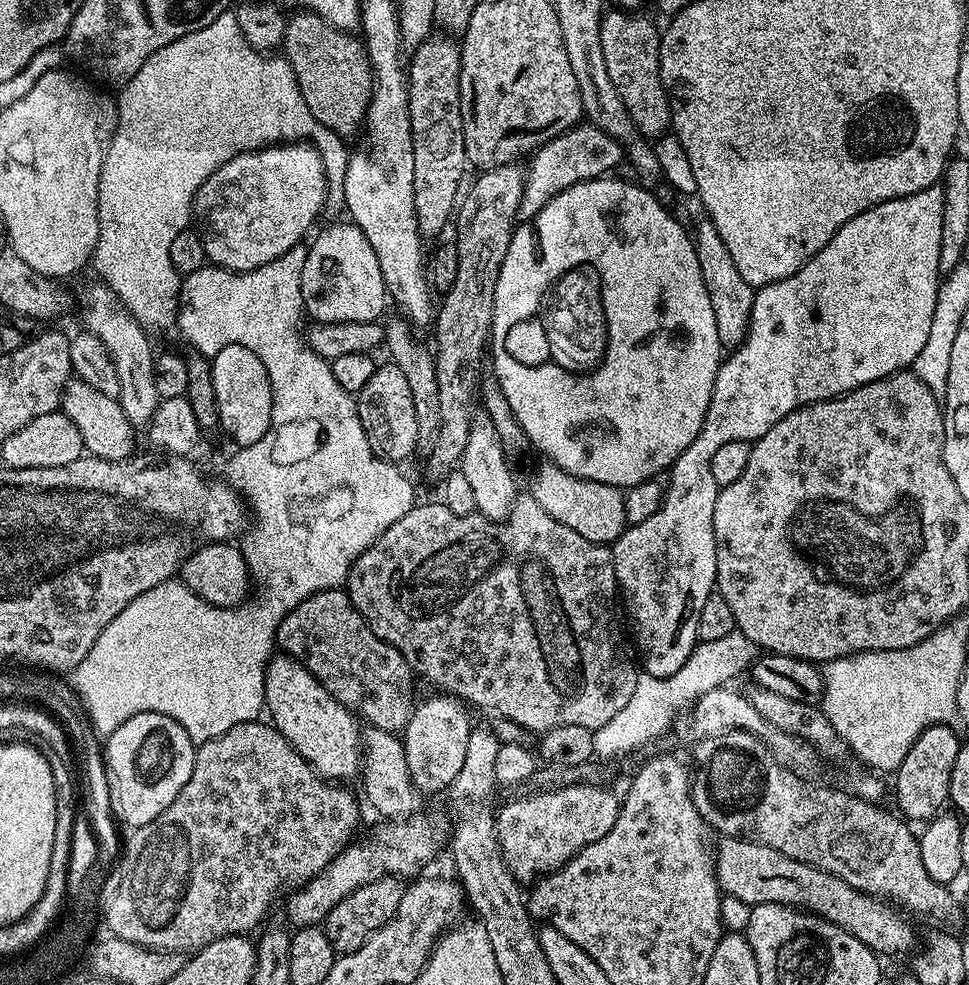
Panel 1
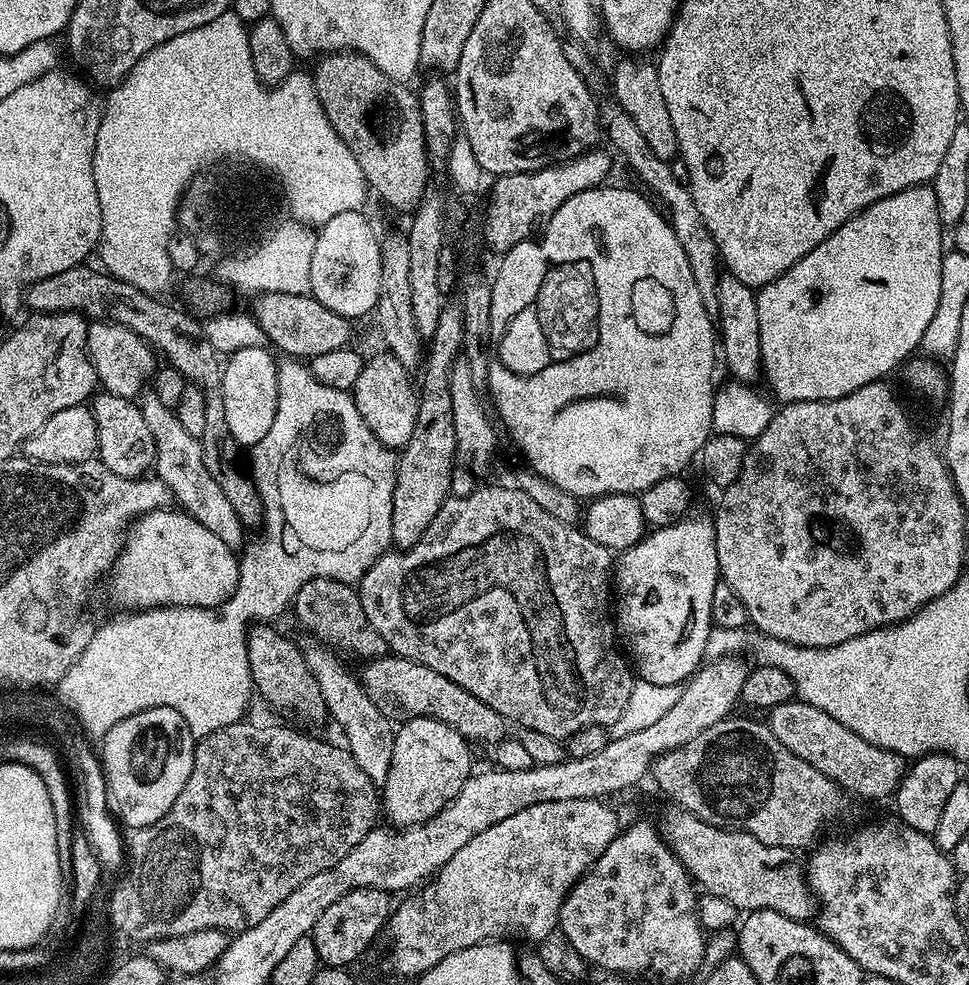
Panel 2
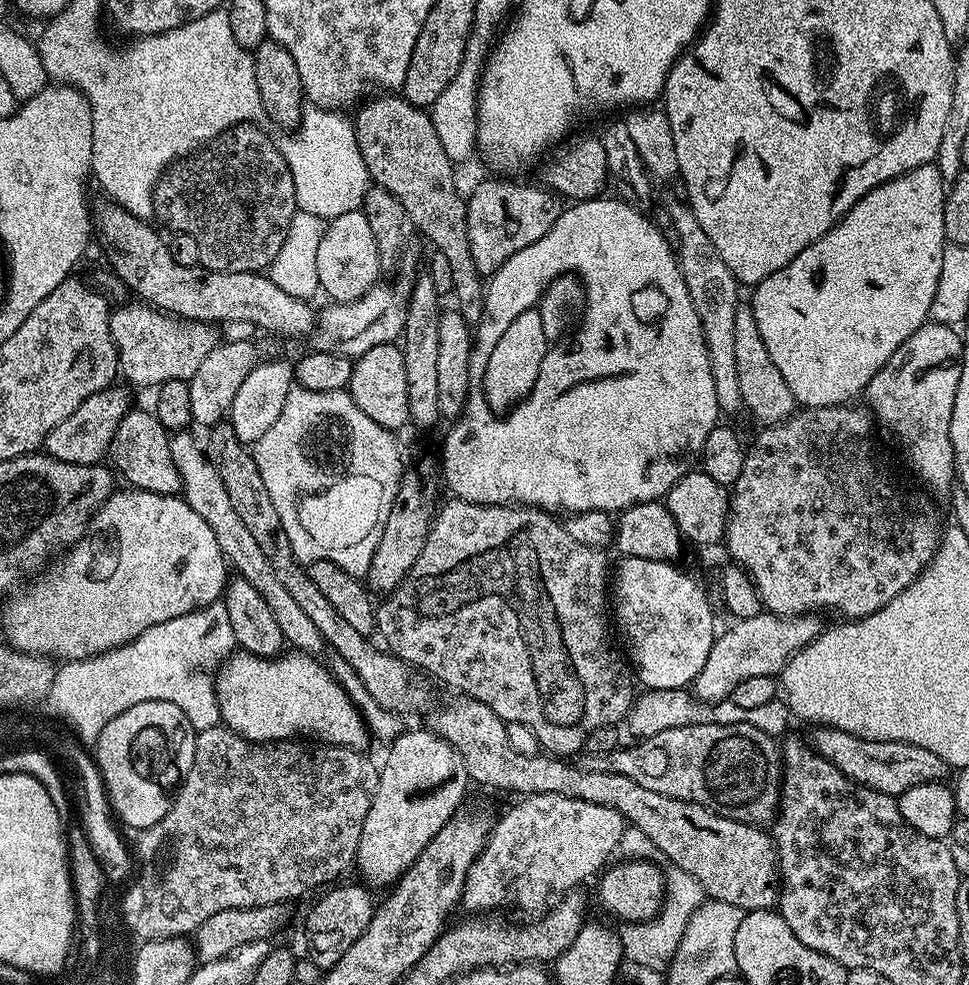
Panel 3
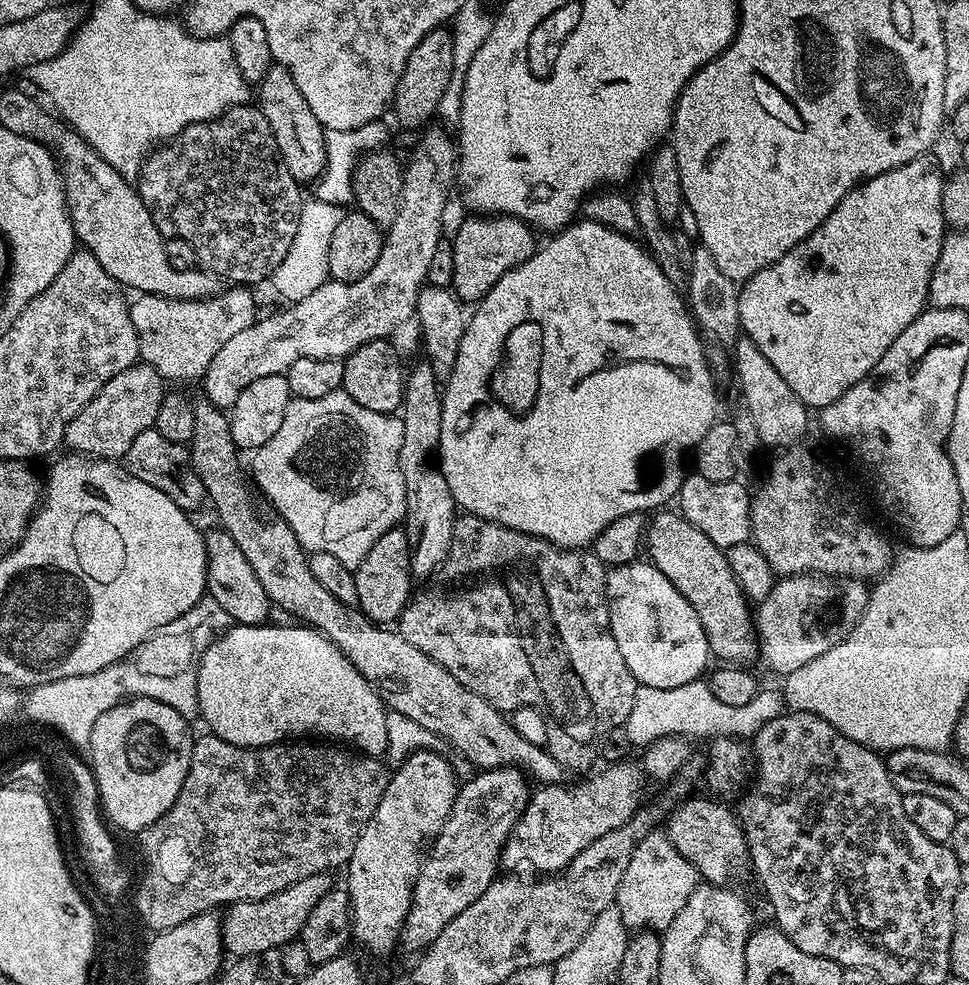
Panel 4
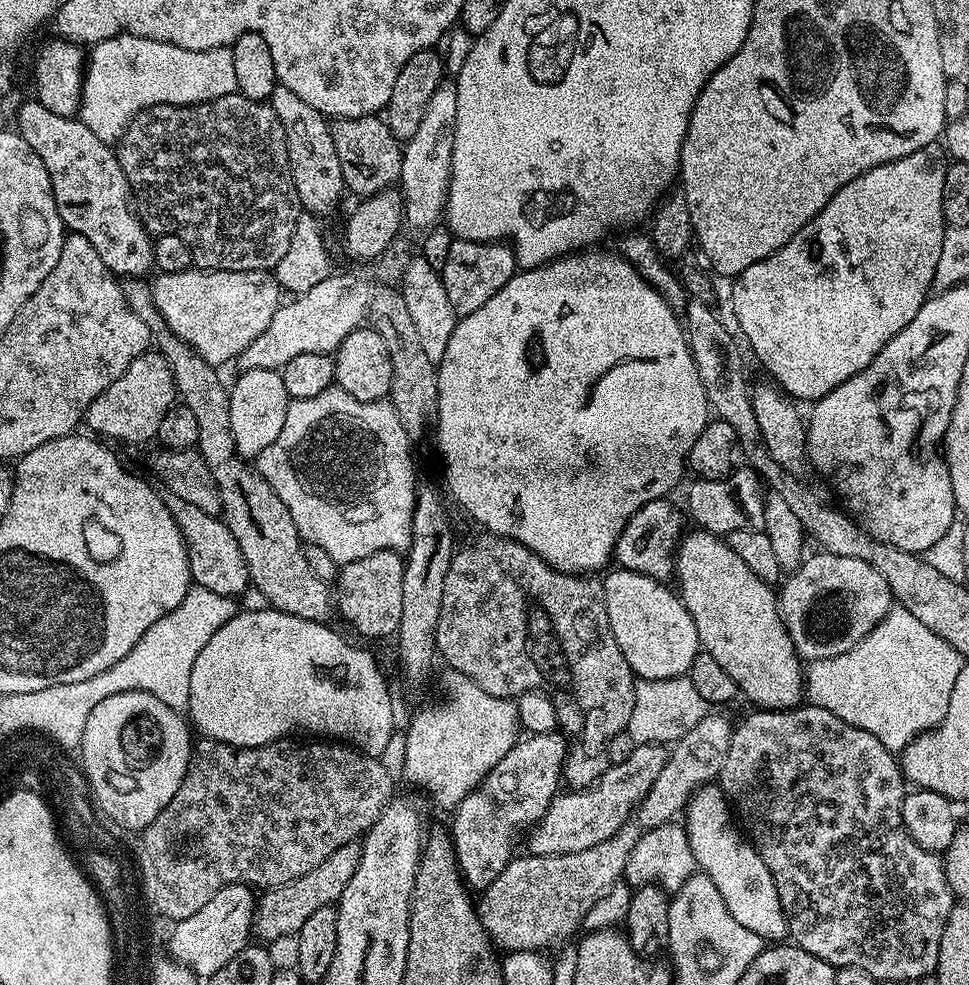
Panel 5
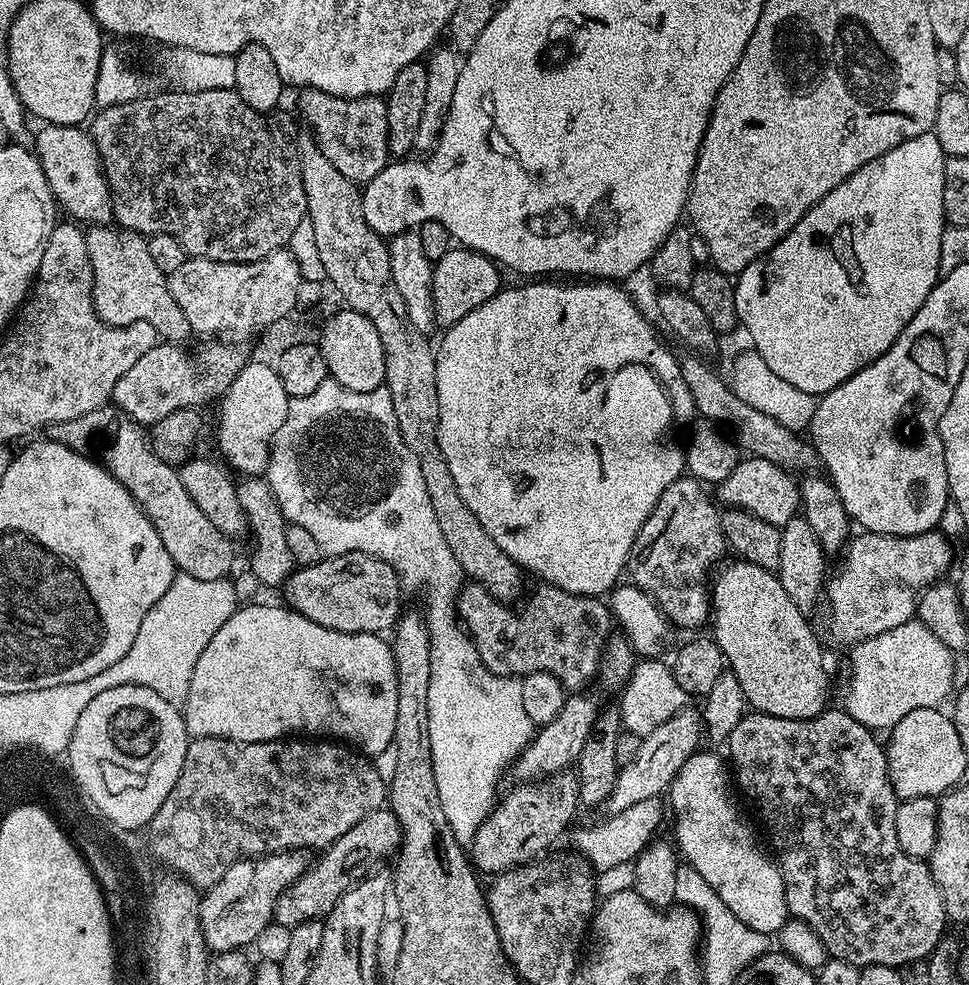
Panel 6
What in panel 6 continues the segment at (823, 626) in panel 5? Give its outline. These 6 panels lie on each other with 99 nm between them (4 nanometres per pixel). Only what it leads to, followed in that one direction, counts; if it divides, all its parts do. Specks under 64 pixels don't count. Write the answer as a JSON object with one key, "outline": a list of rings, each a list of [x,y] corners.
{"outline":[[[940,530],[923,532],[917,536],[891,536],[877,532],[861,531],[860,536],[853,535],[849,539],[836,573],[826,580],[826,598],[828,594],[828,636],[836,644],[860,646],[872,642],[875,636],[883,632],[892,632],[900,628],[908,619],[916,616],[916,601],[921,592],[937,583],[940,576],[952,564],[952,548],[944,541]]]}

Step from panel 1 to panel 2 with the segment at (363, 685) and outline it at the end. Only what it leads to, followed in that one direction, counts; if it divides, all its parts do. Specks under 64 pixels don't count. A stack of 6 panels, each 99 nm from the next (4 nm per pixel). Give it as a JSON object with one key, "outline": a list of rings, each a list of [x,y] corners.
{"outline":[[[310,578],[302,590],[298,590],[294,601],[296,620],[308,631],[309,637],[321,644],[328,645],[337,653],[349,652],[352,656],[361,656],[361,661],[375,660],[378,656],[389,655],[388,643],[370,626],[366,618],[366,610],[362,610],[359,591],[346,582],[338,582],[334,578]]]}

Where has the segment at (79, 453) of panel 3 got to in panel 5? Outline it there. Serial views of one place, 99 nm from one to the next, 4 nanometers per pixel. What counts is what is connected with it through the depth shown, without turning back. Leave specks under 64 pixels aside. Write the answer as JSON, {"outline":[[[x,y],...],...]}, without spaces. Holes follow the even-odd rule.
{"outline":[[[155,350],[143,352],[130,366],[126,374],[114,382],[88,407],[86,424],[93,428],[93,433],[109,441],[121,440],[124,444],[144,444],[156,440],[156,431],[162,418],[177,403],[176,379],[168,369],[168,360]],[[96,431],[96,432],[95,432]],[[104,435],[104,436],[103,436]],[[112,439],[112,440],[111,440]]]}

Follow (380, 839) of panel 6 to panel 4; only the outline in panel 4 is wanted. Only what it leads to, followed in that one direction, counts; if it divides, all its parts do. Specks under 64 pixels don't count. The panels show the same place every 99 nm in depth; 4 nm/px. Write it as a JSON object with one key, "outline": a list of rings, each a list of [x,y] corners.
{"outline":[[[327,872],[310,874],[310,878],[302,878],[302,882],[294,882],[294,886],[286,886],[286,890],[278,890],[278,894],[270,894],[261,900],[240,900],[227,909],[222,916],[224,933],[224,950],[229,957],[239,958],[250,954],[262,954],[262,950],[282,949],[285,944],[297,939],[306,926],[306,918],[310,918],[310,910],[318,906],[319,900],[334,886],[333,877]]]}

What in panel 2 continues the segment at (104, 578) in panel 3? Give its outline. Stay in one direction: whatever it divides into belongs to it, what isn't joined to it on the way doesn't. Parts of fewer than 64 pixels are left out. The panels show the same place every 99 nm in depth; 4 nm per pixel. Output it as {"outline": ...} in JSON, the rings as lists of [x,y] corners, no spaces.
{"outline":[[[171,507],[159,508],[138,517],[132,523],[116,566],[111,573],[112,596],[120,604],[133,604],[136,610],[145,608],[216,608],[234,594],[240,577],[240,561],[237,553],[210,534],[202,522],[198,522],[183,510],[172,512]]]}

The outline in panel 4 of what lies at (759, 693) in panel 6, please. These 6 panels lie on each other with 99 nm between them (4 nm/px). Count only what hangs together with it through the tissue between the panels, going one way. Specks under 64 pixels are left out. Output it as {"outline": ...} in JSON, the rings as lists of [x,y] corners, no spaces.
{"outline":[[[668,510],[657,511],[646,528],[646,552],[648,548],[652,555],[650,563],[662,570],[662,574],[674,582],[678,594],[694,606],[698,622],[702,622],[706,630],[709,653],[720,662],[748,662],[744,660],[755,657],[758,652],[754,612],[730,570],[725,549],[714,546],[714,542],[679,511],[664,511]]]}

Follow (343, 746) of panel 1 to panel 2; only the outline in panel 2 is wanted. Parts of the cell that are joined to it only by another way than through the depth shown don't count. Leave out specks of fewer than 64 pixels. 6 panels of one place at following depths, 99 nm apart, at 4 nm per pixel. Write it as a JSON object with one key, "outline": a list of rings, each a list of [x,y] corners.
{"outline":[[[257,622],[248,629],[248,661],[255,695],[261,696],[270,707],[280,712],[289,712],[308,724],[316,724],[328,716],[328,708],[318,690],[318,682],[306,666],[300,644],[272,627],[276,626],[268,622]]]}

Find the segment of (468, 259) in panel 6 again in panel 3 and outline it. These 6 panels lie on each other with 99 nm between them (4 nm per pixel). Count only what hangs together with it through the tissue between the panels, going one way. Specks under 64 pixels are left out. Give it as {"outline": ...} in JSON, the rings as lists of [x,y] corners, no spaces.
{"outline":[[[512,178],[500,179],[504,180],[484,180],[466,196],[470,255],[474,258],[474,266],[485,278],[492,277],[518,250],[534,246],[534,242],[554,226],[562,211],[561,201],[547,187],[515,184],[508,180]]]}

